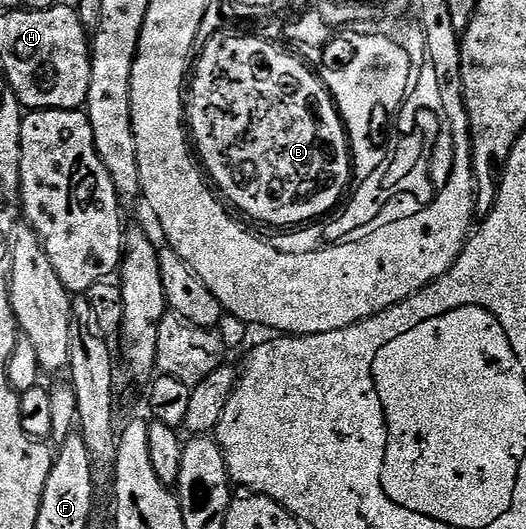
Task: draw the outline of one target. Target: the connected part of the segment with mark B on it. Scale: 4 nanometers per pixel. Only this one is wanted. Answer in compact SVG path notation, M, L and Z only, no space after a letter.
M221 36L214 37L206 46L205 44L201 46L196 57L196 64L192 69L192 84L188 89L188 129L192 134L197 156L209 180L235 210L238 208L240 212L247 213L248 216L255 217L266 225L302 227L307 223L318 221L319 218L325 217L328 207L334 205L334 197L342 193L342 185L346 185L346 145L342 145L342 119L339 117L339 111L334 104L334 98L330 95L330 90L322 84L317 72L301 56L293 57L288 50L281 49L280 46L273 45L262 37Z

